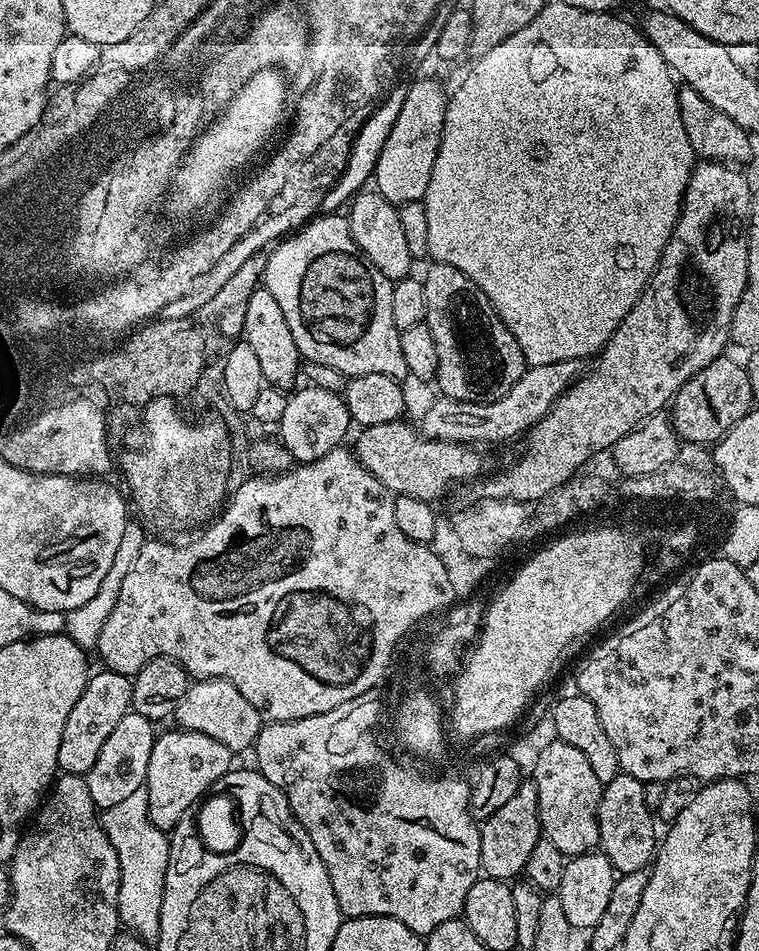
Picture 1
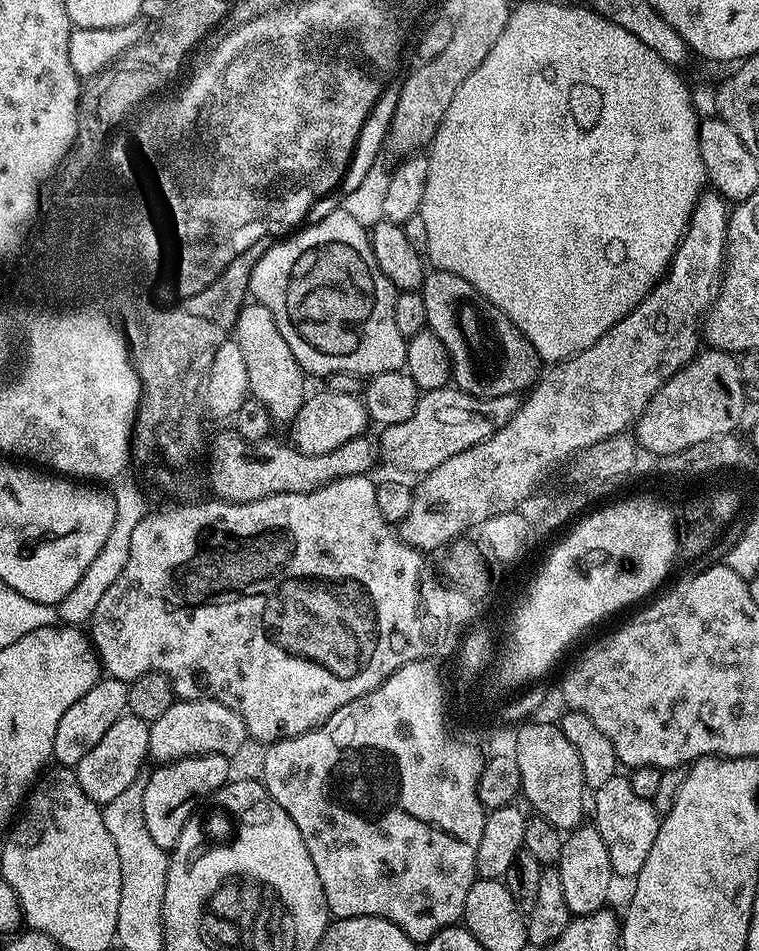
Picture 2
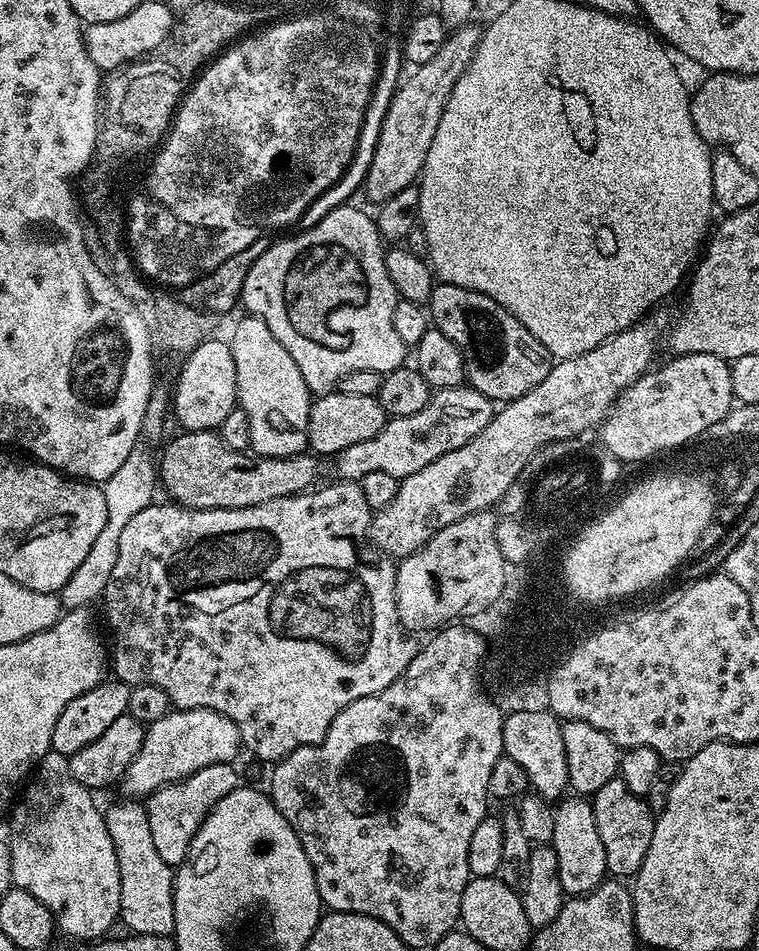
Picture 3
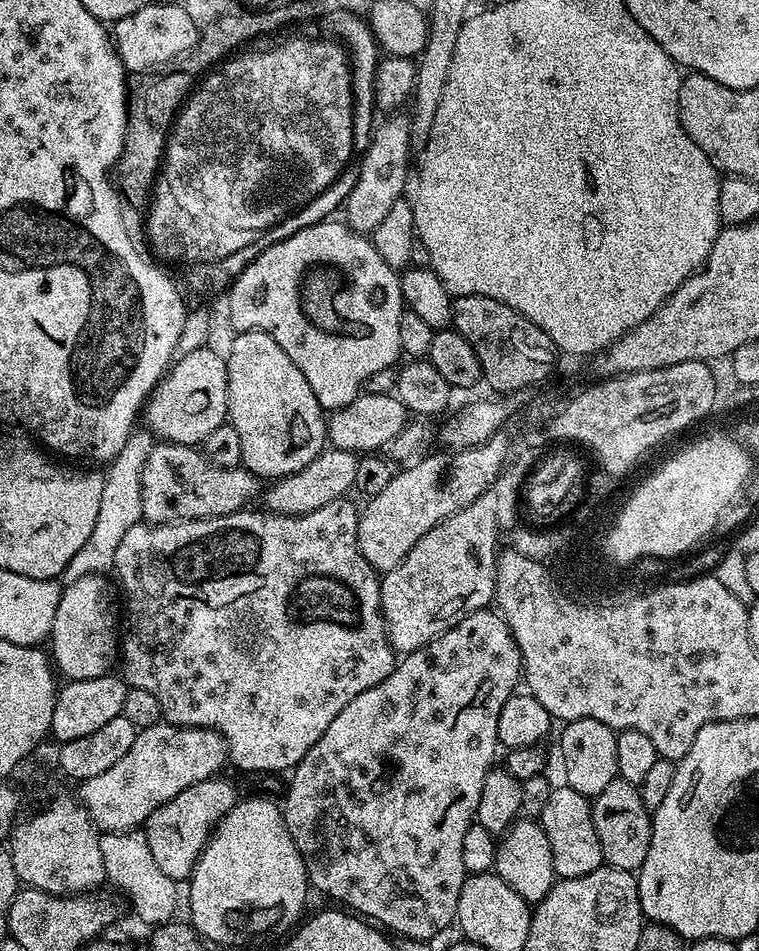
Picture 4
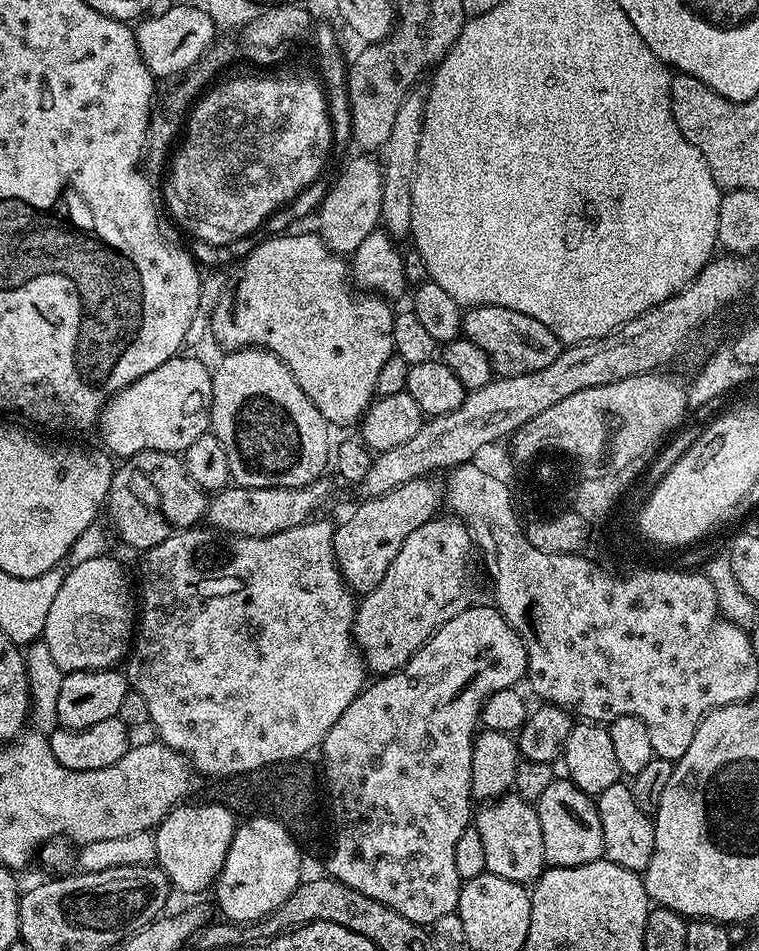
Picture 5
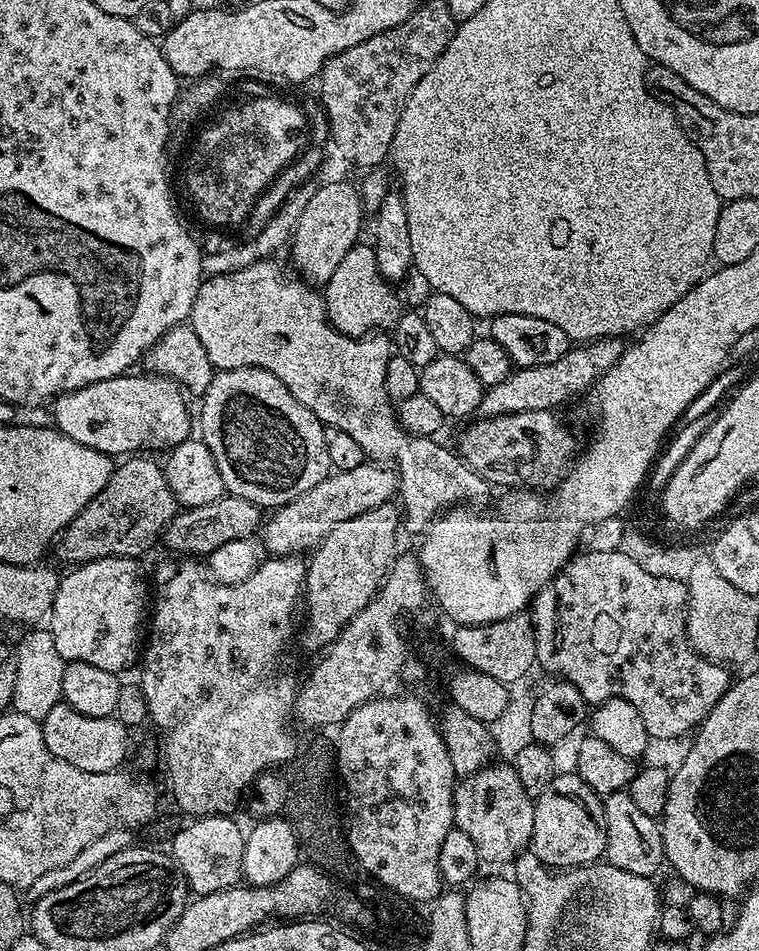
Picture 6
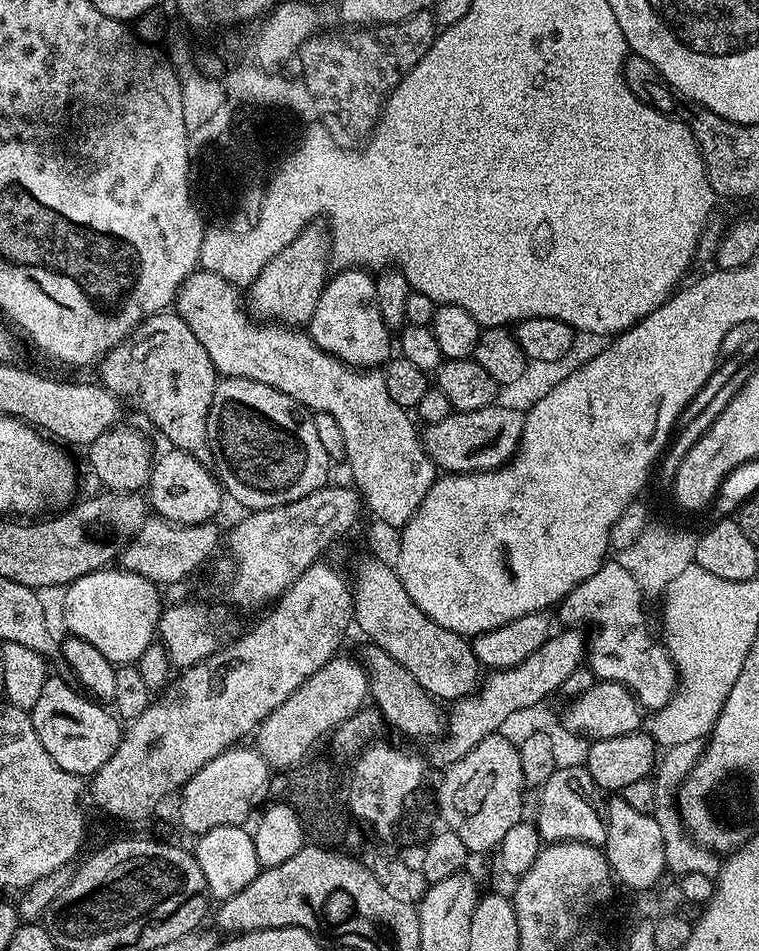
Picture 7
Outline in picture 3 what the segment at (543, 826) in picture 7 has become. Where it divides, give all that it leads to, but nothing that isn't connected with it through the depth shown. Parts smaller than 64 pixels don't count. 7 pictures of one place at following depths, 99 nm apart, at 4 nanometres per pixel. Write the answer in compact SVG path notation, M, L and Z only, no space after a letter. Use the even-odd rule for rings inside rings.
M568 794L553 807L554 814L554 838L551 847L558 854L558 878L562 882L562 890L569 897L585 896L587 892L593 892L599 884L606 879L608 867L606 866L606 850L602 846L602 838L598 838L598 822L594 822L594 810L591 799Z

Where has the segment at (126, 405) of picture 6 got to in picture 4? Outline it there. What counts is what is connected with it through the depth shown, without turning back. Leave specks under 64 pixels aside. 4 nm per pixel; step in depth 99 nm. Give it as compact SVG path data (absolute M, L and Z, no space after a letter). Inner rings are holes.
M205 346L176 362L148 397L142 420L161 441L200 446L227 421L228 361L210 349Z

